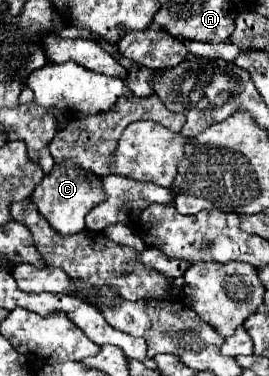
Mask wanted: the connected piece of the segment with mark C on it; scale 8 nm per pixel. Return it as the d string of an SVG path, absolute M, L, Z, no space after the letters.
M64 161L62 165L54 163L52 171L44 175L40 185L32 193L32 201L36 203L38 211L64 237L80 233L86 227L84 217L104 199L106 199L106 193L102 189L102 179L98 175L94 175L92 171L86 171L86 169L78 167L74 161Z

